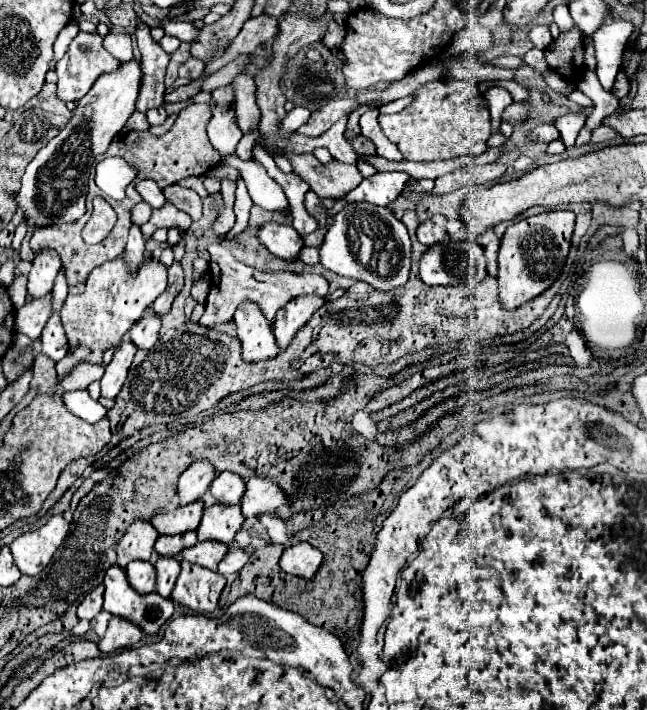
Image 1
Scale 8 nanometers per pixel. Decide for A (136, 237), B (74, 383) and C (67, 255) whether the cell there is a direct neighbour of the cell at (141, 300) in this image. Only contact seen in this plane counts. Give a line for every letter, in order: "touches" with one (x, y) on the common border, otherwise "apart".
A: touches (128, 263)
B: touches (78, 363)
C: touches (100, 265)

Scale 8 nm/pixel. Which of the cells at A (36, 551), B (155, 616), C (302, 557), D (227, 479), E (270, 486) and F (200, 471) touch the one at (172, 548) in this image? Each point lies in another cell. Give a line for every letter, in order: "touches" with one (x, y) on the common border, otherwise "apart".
A: apart
B: apart
C: apart
D: apart
E: apart
F: apart

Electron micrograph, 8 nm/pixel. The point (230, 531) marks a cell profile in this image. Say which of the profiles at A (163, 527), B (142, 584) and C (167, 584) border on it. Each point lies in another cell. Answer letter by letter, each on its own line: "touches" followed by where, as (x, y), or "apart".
A: touches (200, 518)
B: apart
C: apart

